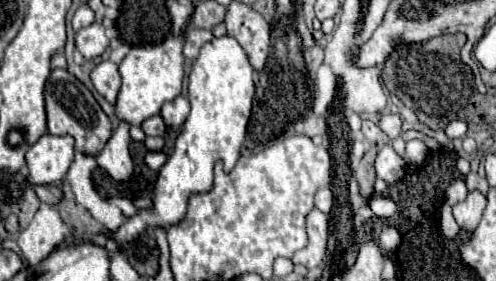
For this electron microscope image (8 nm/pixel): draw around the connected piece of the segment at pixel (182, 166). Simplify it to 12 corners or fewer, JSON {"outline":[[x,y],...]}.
{"outline":[[231,35],[193,61],[191,113],[159,171],[153,211],[113,235],[171,227],[239,159],[255,97]]}

